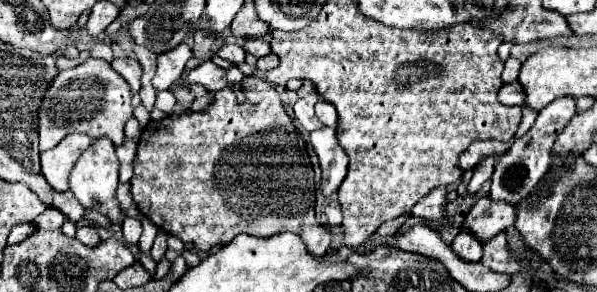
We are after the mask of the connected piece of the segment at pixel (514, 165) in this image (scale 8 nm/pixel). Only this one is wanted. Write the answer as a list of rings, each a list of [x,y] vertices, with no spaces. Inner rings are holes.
[[[560,97],[552,105],[546,105],[544,111],[538,113],[538,119],[530,127],[530,131],[524,133],[520,139],[514,139],[508,153],[504,153],[500,157],[500,161],[496,163],[496,169],[492,175],[492,191],[490,191],[490,197],[494,201],[508,201],[508,203],[516,205],[524,197],[528,197],[528,193],[532,193],[536,183],[550,169],[556,137],[564,131],[564,127],[568,125],[568,121],[574,115],[576,115],[576,99],[574,97]]]

